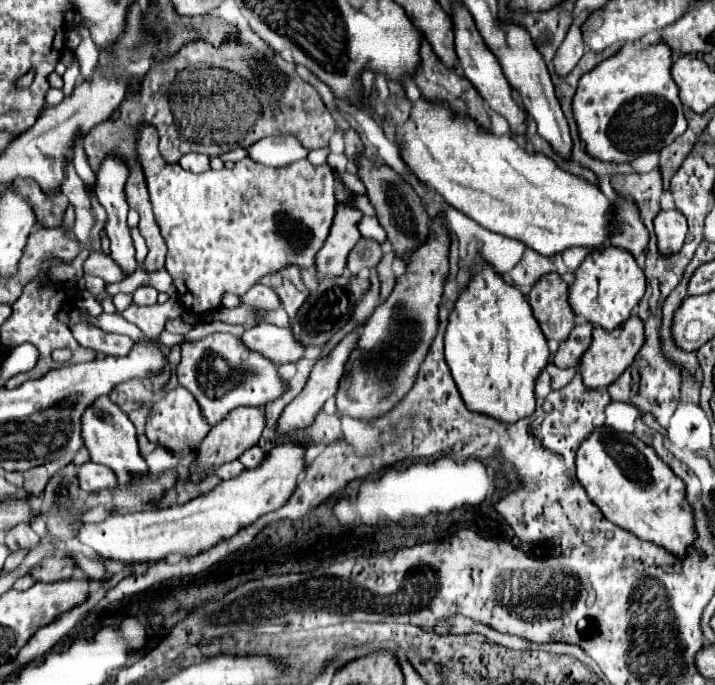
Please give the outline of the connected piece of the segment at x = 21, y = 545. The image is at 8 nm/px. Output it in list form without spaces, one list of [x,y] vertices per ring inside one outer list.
[[[16,525],[6,532],[5,539],[10,553],[19,549],[34,549],[40,543],[40,537],[33,532],[30,525]]]

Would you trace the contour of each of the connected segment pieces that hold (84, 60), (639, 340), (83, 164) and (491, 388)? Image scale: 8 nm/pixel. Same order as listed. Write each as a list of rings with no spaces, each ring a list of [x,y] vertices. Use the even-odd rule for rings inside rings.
[[[86,27],[80,29],[80,37],[82,37],[82,43],[76,49],[76,57],[80,61],[80,79],[84,79],[94,71],[94,67],[98,63],[98,49],[96,49],[94,41],[90,39],[90,33]]]
[[[632,315],[624,325],[620,325],[614,331],[598,329],[598,325],[596,325],[592,337],[594,337],[592,345],[582,355],[582,361],[580,361],[582,377],[590,389],[604,389],[604,387],[612,385],[632,365],[634,357],[642,349],[642,345],[644,345],[644,323],[640,321],[638,315]]]
[[[83,138],[78,139],[74,144],[74,149],[72,149],[72,161],[74,163],[74,168],[78,176],[82,179],[85,185],[94,186],[95,184],[95,174],[90,169],[88,164],[88,159],[82,145]]]
[[[482,261],[480,273],[474,273],[468,285],[460,291],[454,311],[448,319],[444,343],[446,363],[468,409],[486,413],[500,421],[518,421],[534,413],[534,381],[548,363],[548,343],[522,291],[504,281],[486,261]]]

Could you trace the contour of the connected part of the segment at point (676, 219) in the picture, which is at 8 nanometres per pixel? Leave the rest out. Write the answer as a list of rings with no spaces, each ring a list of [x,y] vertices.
[[[678,209],[660,211],[658,217],[654,219],[654,227],[658,237],[658,251],[664,257],[670,257],[682,249],[688,227],[686,227],[686,217]]]

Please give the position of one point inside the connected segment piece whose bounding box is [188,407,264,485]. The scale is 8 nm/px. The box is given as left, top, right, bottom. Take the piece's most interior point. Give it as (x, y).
(228, 440)

